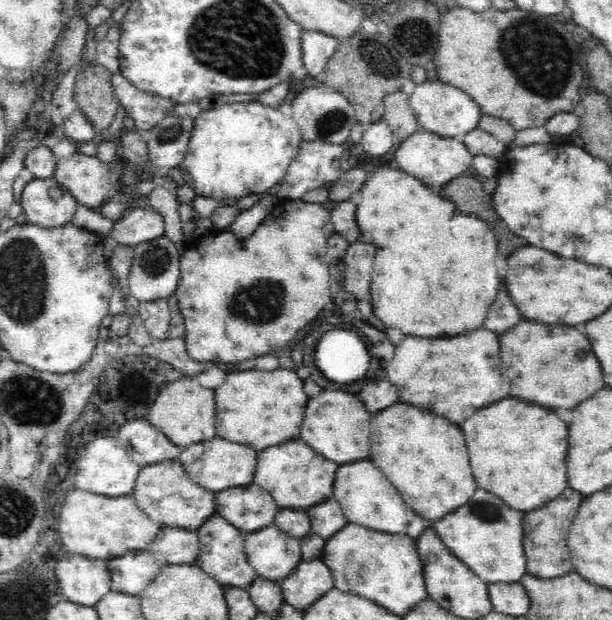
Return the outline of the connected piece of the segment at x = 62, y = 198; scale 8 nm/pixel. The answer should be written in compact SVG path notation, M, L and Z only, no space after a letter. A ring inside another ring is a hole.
M55 177L30 181L18 201L27 221L46 228L71 223L77 205L73 194Z

